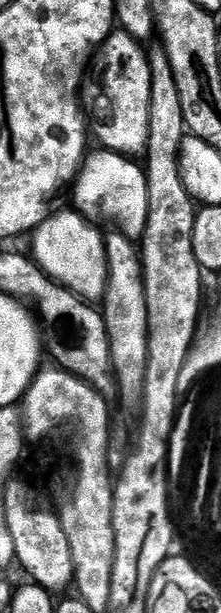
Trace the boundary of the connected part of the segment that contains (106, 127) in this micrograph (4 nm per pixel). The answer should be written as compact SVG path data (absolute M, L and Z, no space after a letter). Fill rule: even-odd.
M114 31L109 34L95 61L97 105L90 109L88 106L87 109L91 133L97 136L98 146L130 159L140 158L144 154L151 125L151 67L146 50L141 49L144 48L140 42L127 33ZM117 101L137 101L137 106L128 109Z

